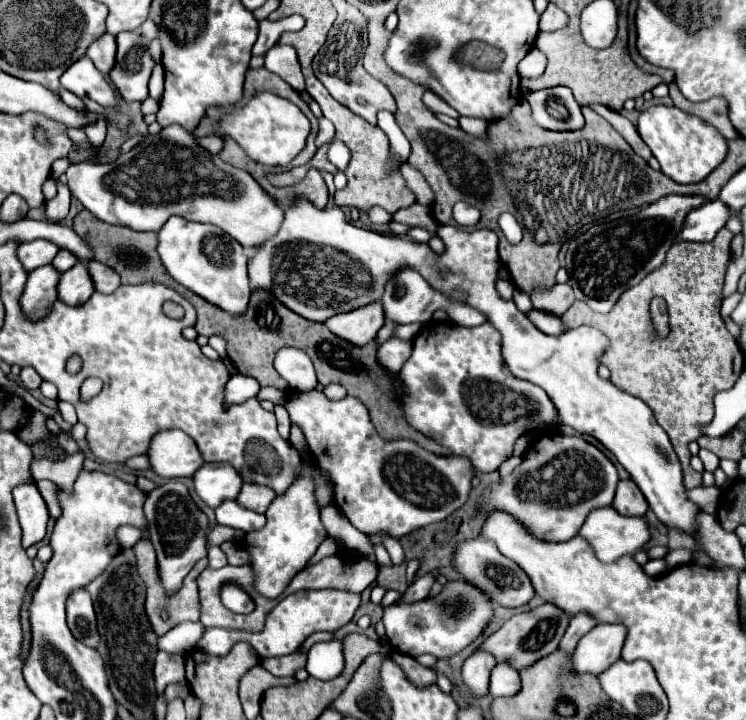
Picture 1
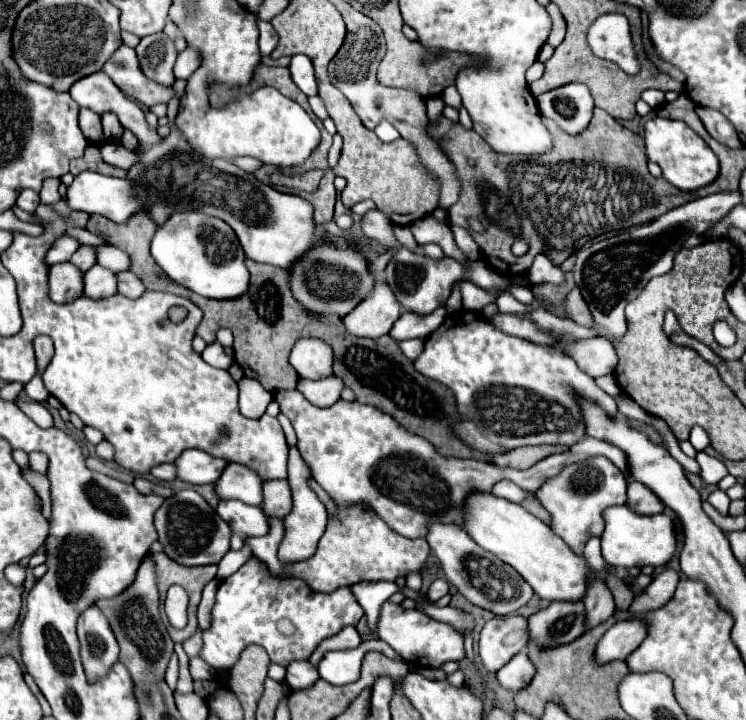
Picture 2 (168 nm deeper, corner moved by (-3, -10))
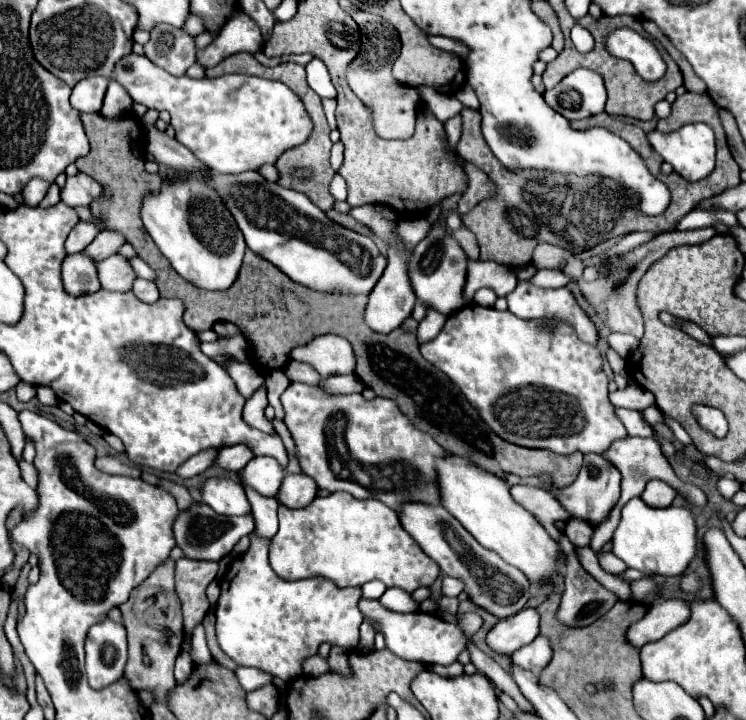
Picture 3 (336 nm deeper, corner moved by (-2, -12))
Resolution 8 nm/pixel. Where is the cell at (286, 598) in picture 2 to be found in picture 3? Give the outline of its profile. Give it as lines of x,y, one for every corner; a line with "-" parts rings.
252,534
252,536
250,536
250,548
248,548
244,554
236,556
236,558
232,560
232,564
228,566
228,570
226,570
226,574
224,574
224,580
220,580
222,594
220,594
218,604
216,604
216,634
218,634
218,642
220,642
222,650
224,650
230,658
234,658
240,666
256,666
256,668
266,670
266,672
272,672
274,676
278,676
278,678
282,678
284,682
288,682
288,680
298,678
298,676
302,674
302,662
304,662
308,656
314,656
314,654
318,652
320,644
332,642
332,644
342,646
342,648
346,648
346,650
354,650
354,648
358,646
358,642
360,642
358,632
360,632
360,624
362,624
362,614
358,612
358,600
360,600
360,596
362,596
362,590
360,590
360,588
338,588
338,586
332,584
332,580
328,580
328,578
304,578
304,580
286,582
286,580
278,578
278,574
270,568
270,564
268,564
268,548
270,548
270,540
268,540
268,538
260,538
260,536
254,536
254,534

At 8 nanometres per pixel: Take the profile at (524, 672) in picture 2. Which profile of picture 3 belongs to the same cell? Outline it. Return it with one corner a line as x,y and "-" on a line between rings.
538,636
532,644
516,650
512,656
512,662
524,670
540,670
544,668
552,658
552,646
546,636

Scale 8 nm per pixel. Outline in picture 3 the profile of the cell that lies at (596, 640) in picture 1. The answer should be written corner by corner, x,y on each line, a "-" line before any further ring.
672,598
654,602
650,612
636,624
628,628
628,642
632,646
644,646
648,642
660,640
664,634
682,626
690,618
690,602

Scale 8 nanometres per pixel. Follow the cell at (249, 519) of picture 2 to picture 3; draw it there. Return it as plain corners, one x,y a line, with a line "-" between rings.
208,478
202,484
202,502
218,514
250,514
250,504
242,484
232,478

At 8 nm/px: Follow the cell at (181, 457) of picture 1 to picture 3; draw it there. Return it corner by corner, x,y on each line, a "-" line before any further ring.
234,444
234,446
228,446
228,448
220,448
220,452
216,456
216,464
226,468
226,470
240,470
252,458
254,458
254,454
248,446

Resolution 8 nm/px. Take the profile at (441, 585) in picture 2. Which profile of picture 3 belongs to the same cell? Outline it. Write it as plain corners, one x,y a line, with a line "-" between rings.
444,576
444,580
442,580
442,592
444,592
444,596
456,598
462,590
464,590
464,582
460,582
460,580
452,578
452,576

